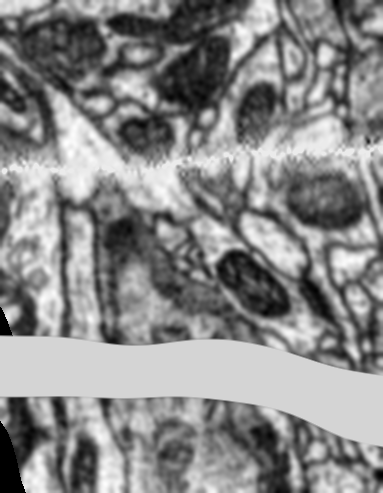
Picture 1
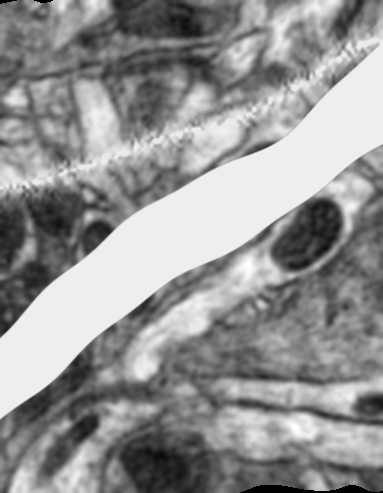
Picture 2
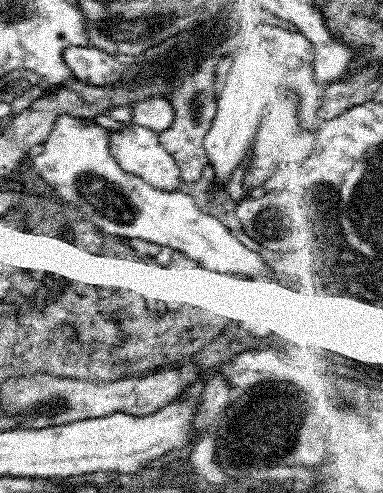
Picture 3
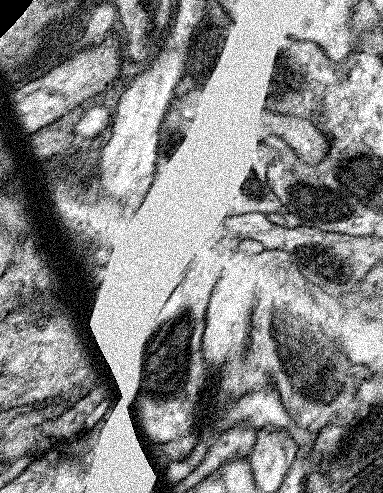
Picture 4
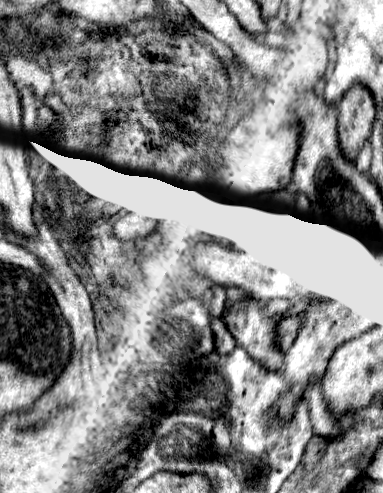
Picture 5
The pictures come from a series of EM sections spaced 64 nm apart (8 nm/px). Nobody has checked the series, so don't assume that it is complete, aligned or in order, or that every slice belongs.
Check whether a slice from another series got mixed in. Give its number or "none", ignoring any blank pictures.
none

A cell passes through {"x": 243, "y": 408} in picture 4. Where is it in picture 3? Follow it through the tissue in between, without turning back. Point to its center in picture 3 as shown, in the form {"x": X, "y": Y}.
{"x": 155, "y": 113}

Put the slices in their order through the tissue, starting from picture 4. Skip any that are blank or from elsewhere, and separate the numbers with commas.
4, 1, 2, 3, 5

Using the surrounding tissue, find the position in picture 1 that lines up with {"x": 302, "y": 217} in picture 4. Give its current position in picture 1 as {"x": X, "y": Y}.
{"x": 210, "y": 94}

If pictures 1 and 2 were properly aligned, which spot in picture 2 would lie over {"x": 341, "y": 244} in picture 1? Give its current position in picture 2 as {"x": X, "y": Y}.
{"x": 185, "y": 96}

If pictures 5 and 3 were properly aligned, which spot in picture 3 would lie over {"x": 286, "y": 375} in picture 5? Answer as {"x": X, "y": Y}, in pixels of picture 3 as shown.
{"x": 317, "y": 133}

